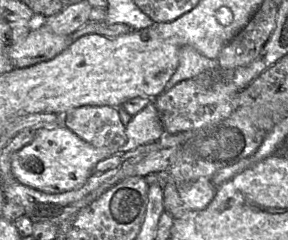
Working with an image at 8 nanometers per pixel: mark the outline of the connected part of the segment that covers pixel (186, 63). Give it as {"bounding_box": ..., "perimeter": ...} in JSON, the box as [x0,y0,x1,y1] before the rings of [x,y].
{"bounding_box":[165,46,218,90],"perimeter":[[[184,46],[179,50],[178,67],[167,82],[165,89],[169,90],[184,80],[192,79],[198,74],[218,66],[217,59],[209,59],[193,47]]]}

